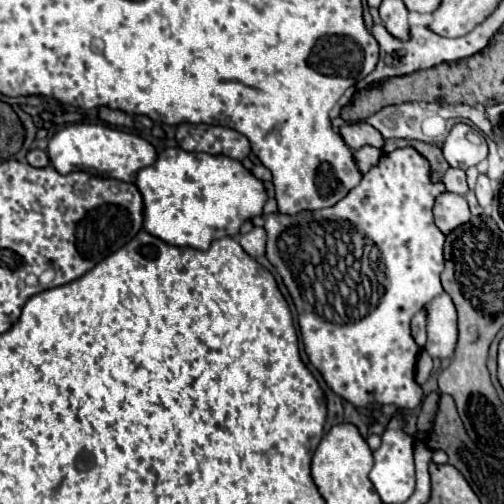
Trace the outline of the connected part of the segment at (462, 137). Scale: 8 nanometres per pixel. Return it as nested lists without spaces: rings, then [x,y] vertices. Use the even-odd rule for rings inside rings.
[[[455,124],[443,144],[443,156],[453,168],[467,170],[487,158],[485,136],[469,124]]]

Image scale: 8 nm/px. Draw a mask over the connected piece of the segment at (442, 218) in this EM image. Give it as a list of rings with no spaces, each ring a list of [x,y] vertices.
[[[443,192],[435,200],[433,214],[435,214],[435,226],[443,234],[453,232],[459,224],[465,224],[471,218],[465,196],[459,196],[459,194],[453,194],[453,192]]]

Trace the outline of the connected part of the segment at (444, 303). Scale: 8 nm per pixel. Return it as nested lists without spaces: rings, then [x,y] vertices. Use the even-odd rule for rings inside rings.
[[[449,294],[433,298],[427,306],[427,344],[431,358],[451,358],[458,340],[457,312]]]

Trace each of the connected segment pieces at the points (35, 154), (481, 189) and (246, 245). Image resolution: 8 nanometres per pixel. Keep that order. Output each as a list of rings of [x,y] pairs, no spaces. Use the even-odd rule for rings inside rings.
[[[31,150],[31,152],[27,154],[27,162],[29,162],[31,166],[35,166],[35,168],[45,168],[45,166],[51,164],[51,162],[49,162],[49,156],[47,156],[43,150]]]
[[[479,174],[477,186],[475,186],[475,194],[477,194],[477,200],[479,200],[479,204],[481,204],[483,208],[491,204],[493,192],[491,192],[491,186],[489,186],[489,178],[487,178],[485,174]]]
[[[253,228],[251,232],[243,234],[239,238],[241,248],[251,256],[251,258],[259,258],[265,254],[265,230],[263,228]]]

